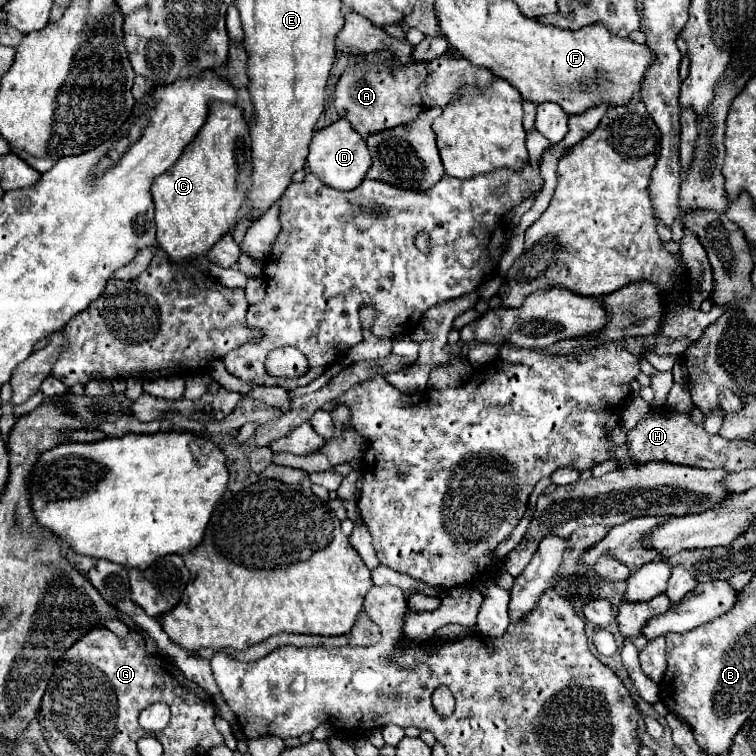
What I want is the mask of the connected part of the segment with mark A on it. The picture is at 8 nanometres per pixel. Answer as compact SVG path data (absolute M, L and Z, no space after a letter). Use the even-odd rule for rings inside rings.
M426 62L394 70L390 70L388 64L382 66L354 64L344 70L344 74L336 84L336 98L334 98L336 112L340 114L340 118L346 118L362 138L394 126L410 124L426 108L420 94L420 86L424 84L426 76L428 76Z

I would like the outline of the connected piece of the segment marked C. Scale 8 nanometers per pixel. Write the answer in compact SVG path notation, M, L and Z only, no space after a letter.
M212 102L208 120L200 128L198 136L184 148L178 162L158 176L152 184L152 198L156 206L156 246L168 254L172 264L180 264L190 258L206 256L208 250L234 226L238 216L248 204L248 188L252 186L252 140L240 108L234 104Z

